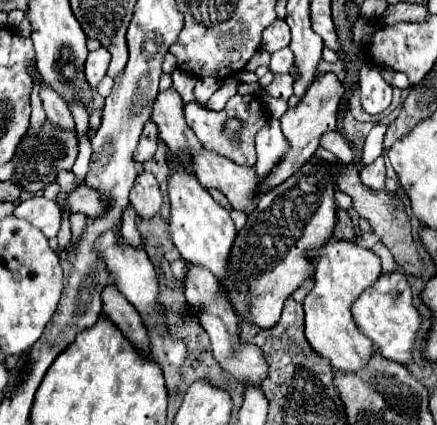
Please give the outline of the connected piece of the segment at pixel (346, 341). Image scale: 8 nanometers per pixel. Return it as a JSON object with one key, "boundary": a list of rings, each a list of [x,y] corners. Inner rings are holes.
{"boundary":[[[331,238],[319,250],[307,250],[307,258],[313,264],[313,290],[303,300],[305,308],[305,338],[313,350],[325,356],[335,370],[357,372],[369,362],[375,346],[365,334],[359,332],[351,318],[351,304],[357,296],[377,282],[381,276],[381,260],[367,248],[349,240]]]}

